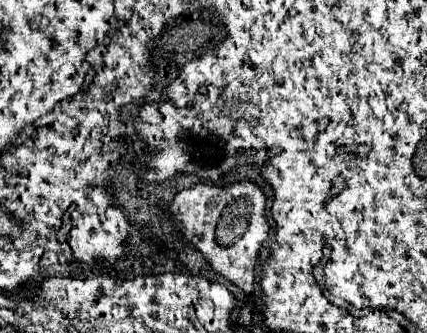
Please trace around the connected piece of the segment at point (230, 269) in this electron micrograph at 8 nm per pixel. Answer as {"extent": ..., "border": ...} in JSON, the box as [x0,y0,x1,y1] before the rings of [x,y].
{"extent":[169,179,269,293],"border":[[[245,179],[225,187],[197,183],[179,191],[169,209],[177,221],[177,229],[205,255],[213,269],[239,285],[245,293],[251,293],[255,289],[257,257],[269,235],[265,205],[267,197],[263,189]]]}

